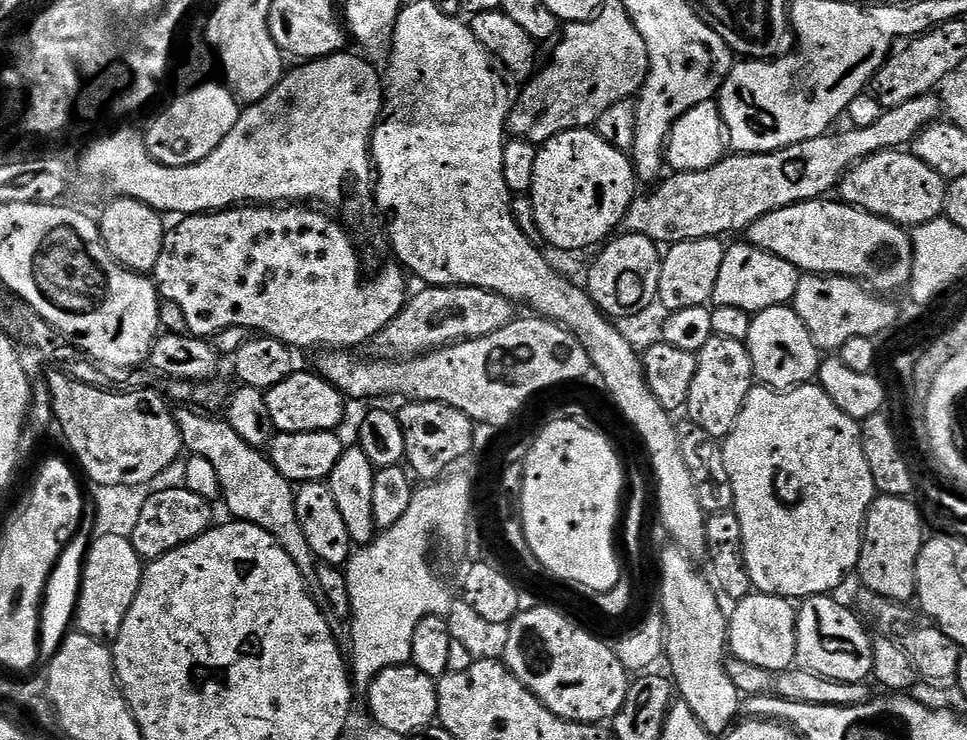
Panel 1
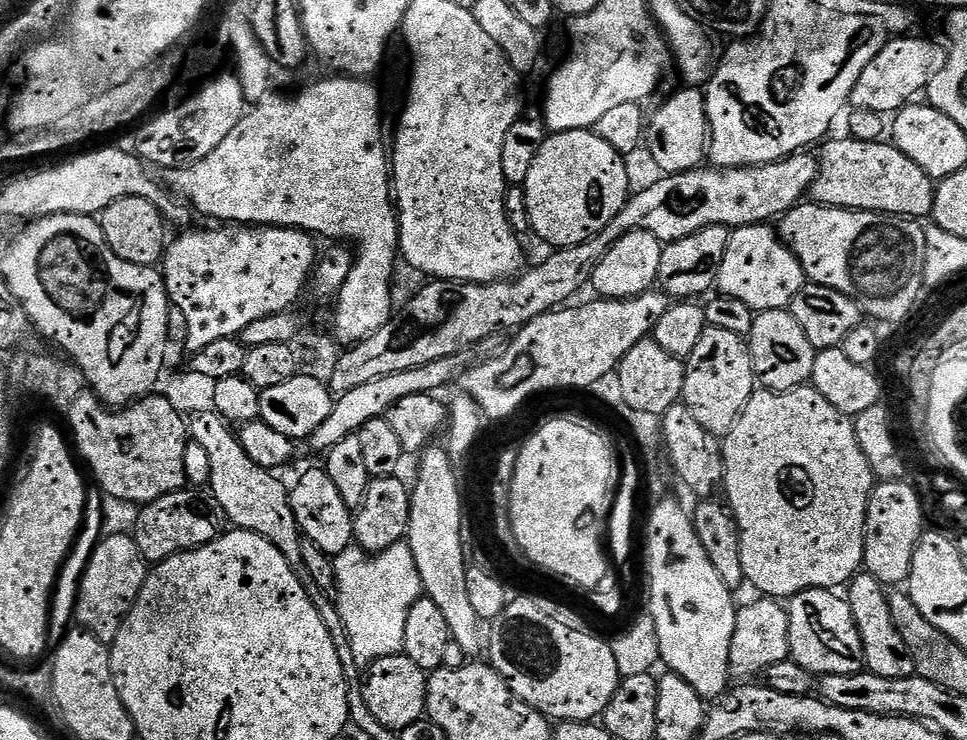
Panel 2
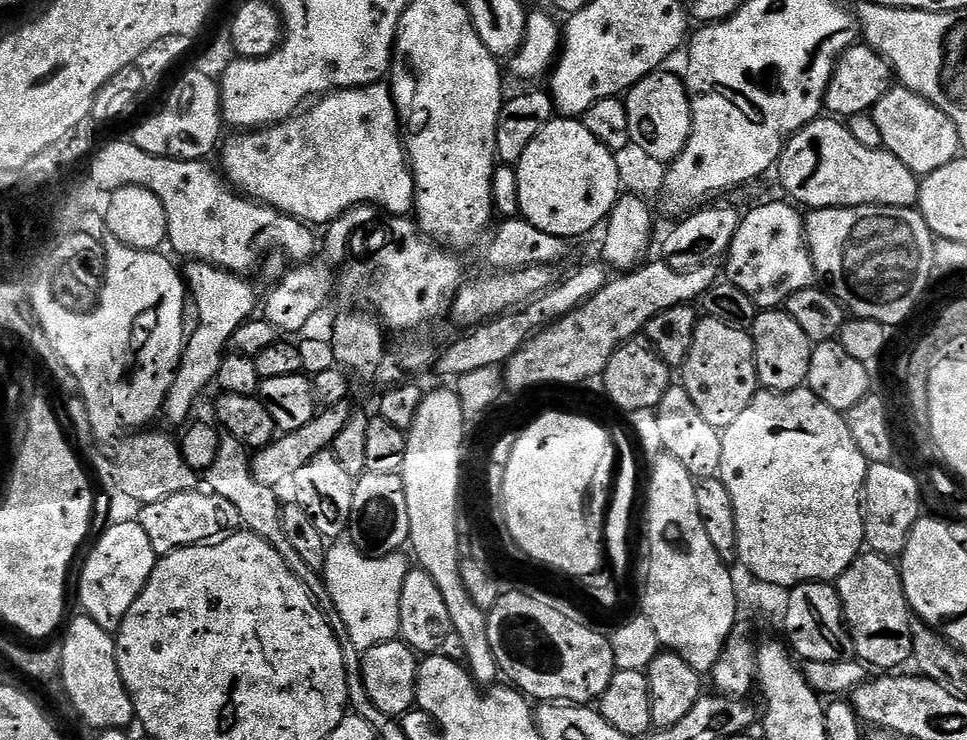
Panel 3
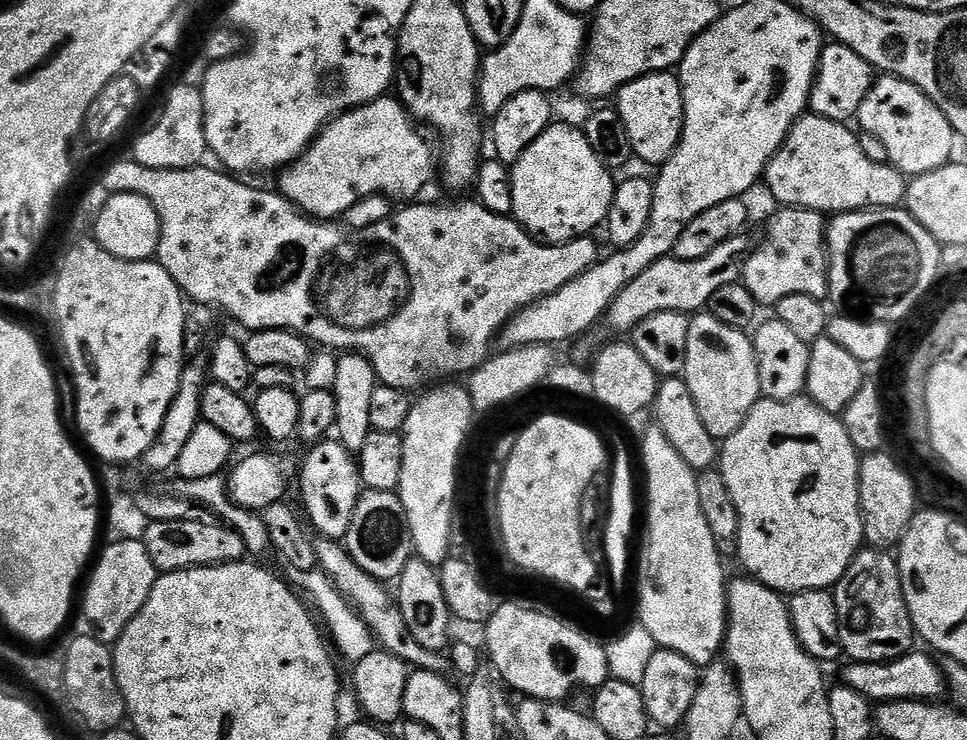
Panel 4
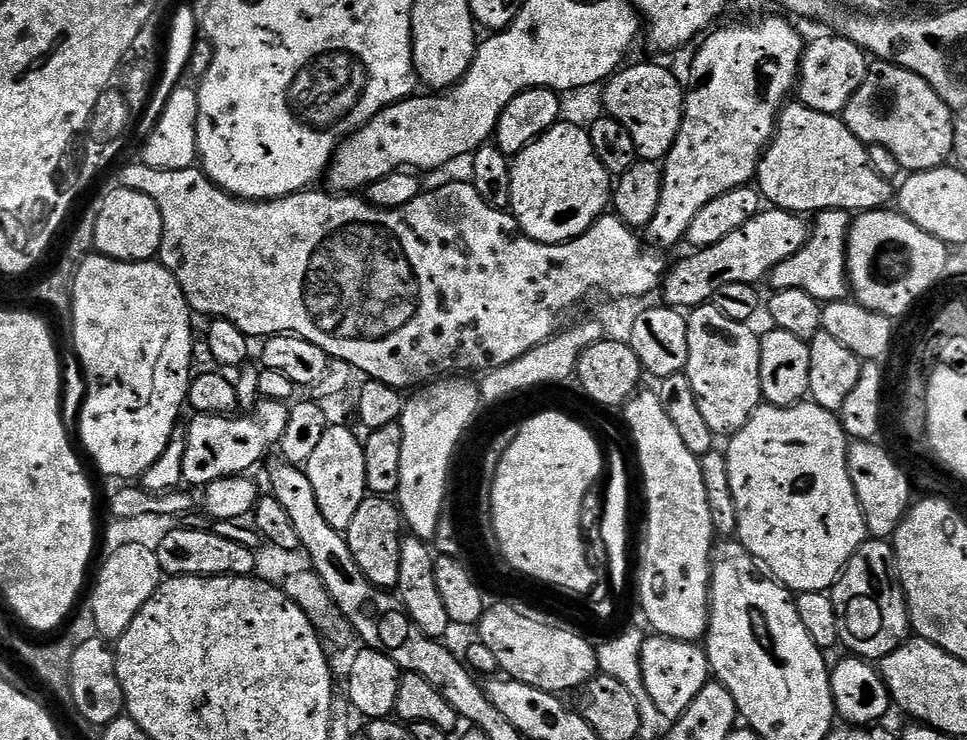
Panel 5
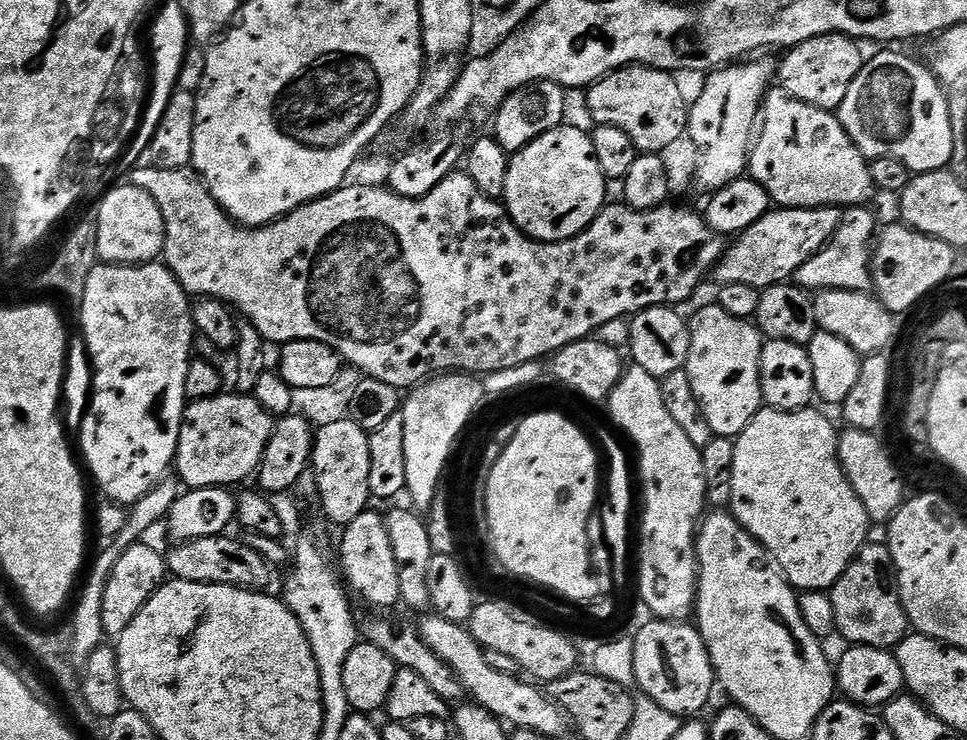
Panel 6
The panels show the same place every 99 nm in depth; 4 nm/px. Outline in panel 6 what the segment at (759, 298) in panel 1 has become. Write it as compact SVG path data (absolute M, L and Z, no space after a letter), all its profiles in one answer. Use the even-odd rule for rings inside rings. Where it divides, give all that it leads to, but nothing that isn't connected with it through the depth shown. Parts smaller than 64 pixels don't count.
M848 206L843 209L838 230L814 254L814 258L802 262L794 277L796 287L809 293L829 292L830 290L850 290L851 292L873 291L872 253L878 235L876 216L868 206Z

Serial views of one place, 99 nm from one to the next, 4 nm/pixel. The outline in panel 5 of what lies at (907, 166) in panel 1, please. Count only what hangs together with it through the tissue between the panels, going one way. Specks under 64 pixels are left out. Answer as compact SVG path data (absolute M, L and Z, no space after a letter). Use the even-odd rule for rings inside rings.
M799 102L785 103L780 109L776 135L772 137L772 143L764 149L764 154L760 157L758 191L769 205L797 214L819 214L830 208L841 208L843 212L853 214L874 212L883 209L887 205L884 203L894 196L893 185L883 180L874 170L874 166L870 166L868 148L845 126L840 116L810 110Z

